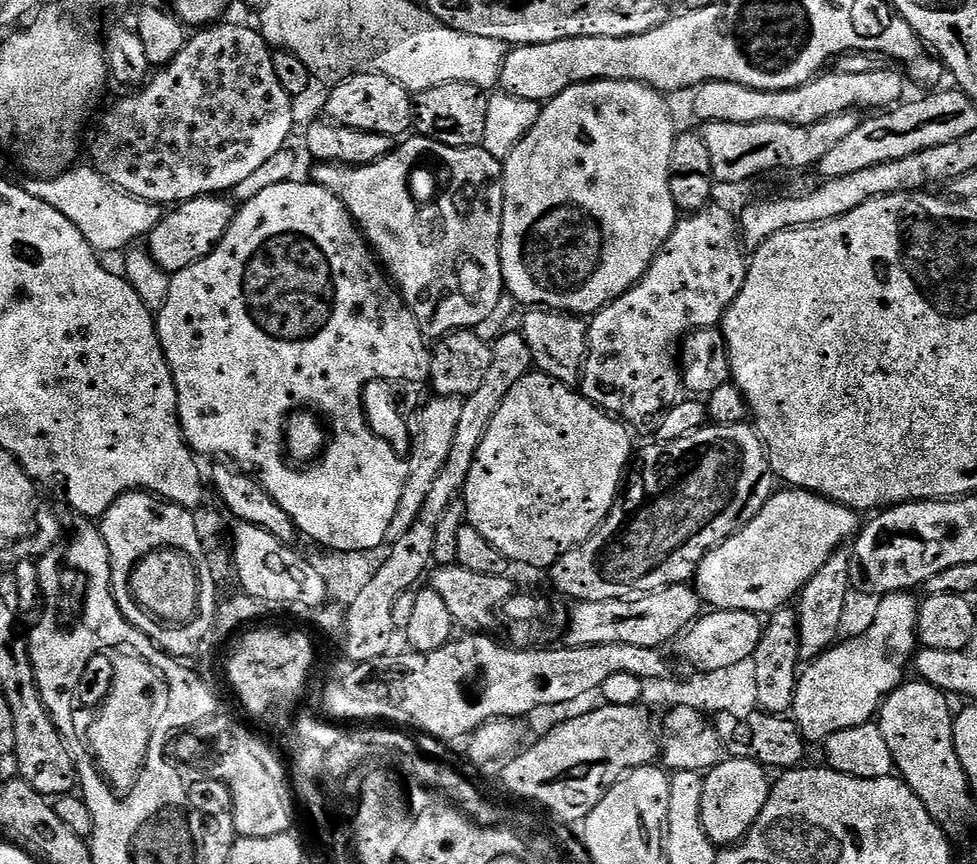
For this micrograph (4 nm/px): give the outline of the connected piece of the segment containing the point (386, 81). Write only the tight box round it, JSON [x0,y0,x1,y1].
[328,72,414,138]

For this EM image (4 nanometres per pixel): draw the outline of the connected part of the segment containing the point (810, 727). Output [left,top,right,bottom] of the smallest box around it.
[790,592,918,742]

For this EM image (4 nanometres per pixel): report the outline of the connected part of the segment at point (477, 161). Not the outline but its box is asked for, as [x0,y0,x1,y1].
[311,134,506,337]

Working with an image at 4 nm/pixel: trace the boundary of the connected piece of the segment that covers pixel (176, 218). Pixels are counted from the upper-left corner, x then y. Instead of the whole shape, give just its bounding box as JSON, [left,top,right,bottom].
[146,194,237,274]

